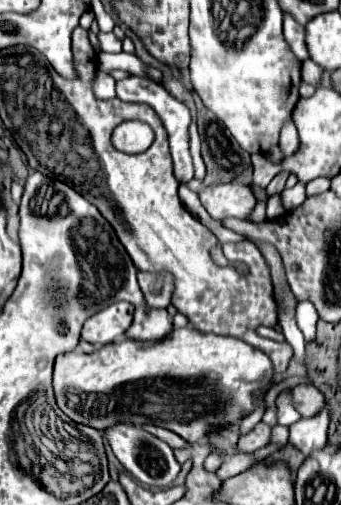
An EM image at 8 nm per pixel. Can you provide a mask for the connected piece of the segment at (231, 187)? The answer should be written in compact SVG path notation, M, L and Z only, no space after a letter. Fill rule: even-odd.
M222 183L210 185L200 191L200 201L212 219L222 221L226 217L246 219L254 205L254 193L248 185L242 183Z

